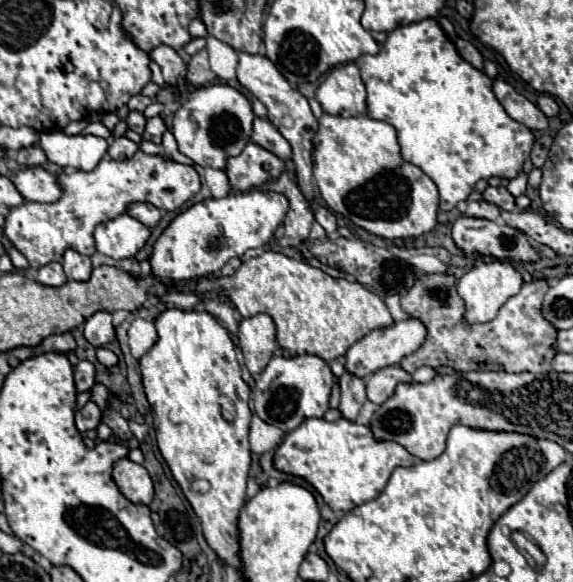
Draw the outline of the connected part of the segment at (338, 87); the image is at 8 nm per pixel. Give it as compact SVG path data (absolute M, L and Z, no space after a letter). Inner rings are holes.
M354 62L336 66L316 90L316 100L324 112L338 116L366 114L366 88Z

